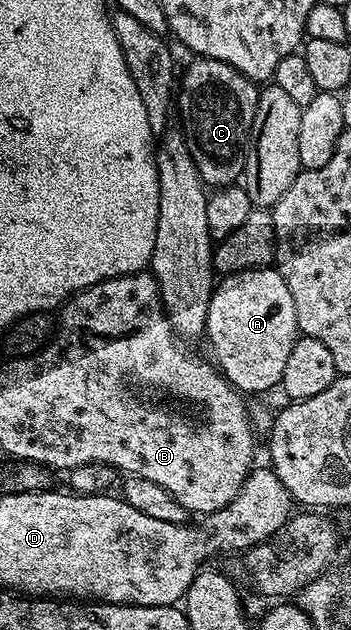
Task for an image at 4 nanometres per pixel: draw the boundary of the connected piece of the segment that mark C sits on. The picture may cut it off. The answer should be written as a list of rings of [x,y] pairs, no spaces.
[[[199,56],[191,60],[193,62],[185,68],[184,75],[181,73],[178,78],[178,106],[180,102],[180,118],[184,121],[184,126],[182,125],[184,142],[190,148],[190,156],[205,187],[231,186],[239,183],[244,173],[250,139],[254,134],[252,121],[258,108],[260,90],[257,83],[251,82],[242,72],[238,72],[222,60]]]

